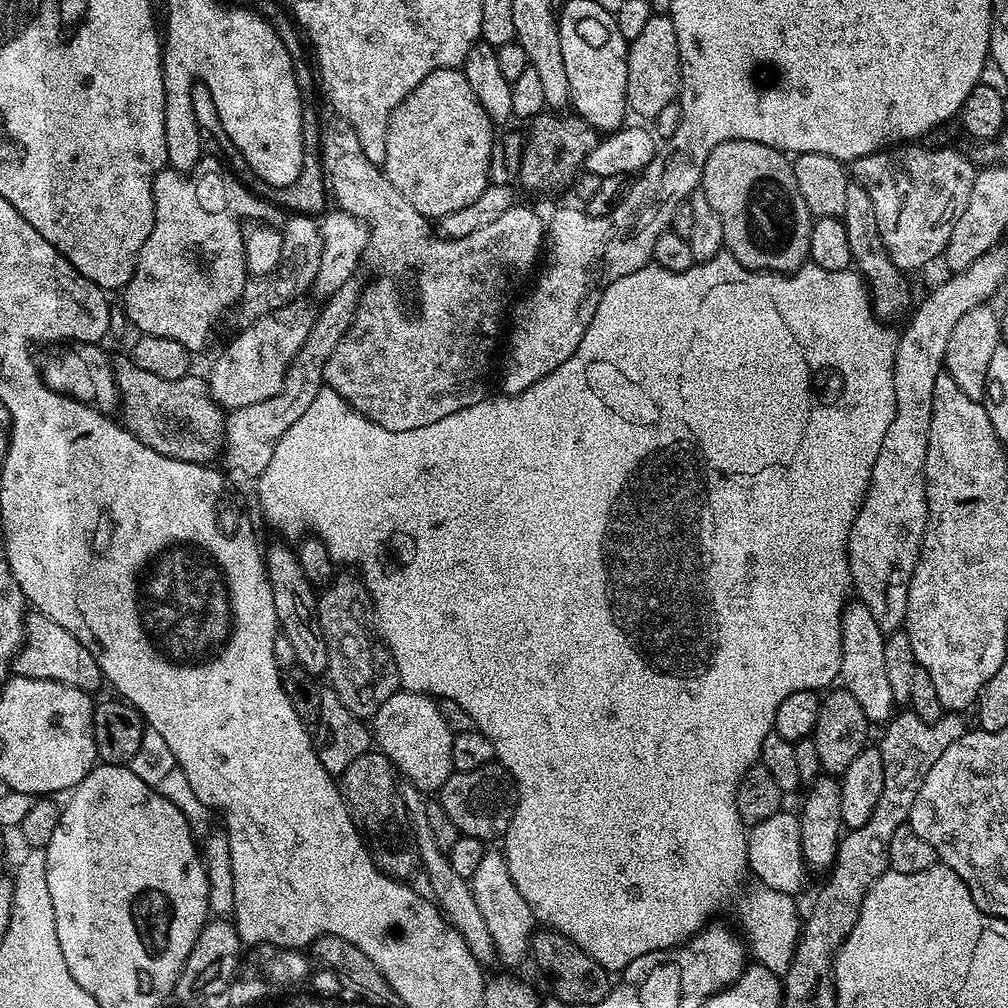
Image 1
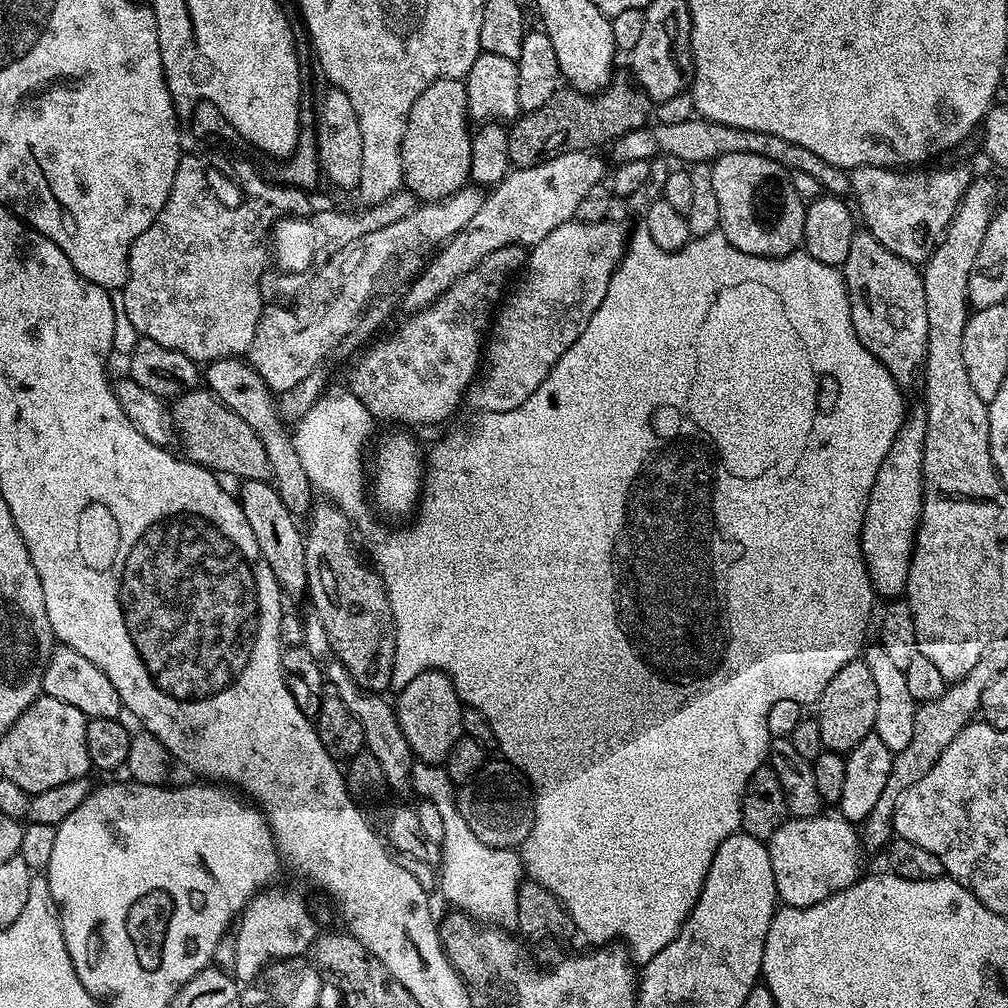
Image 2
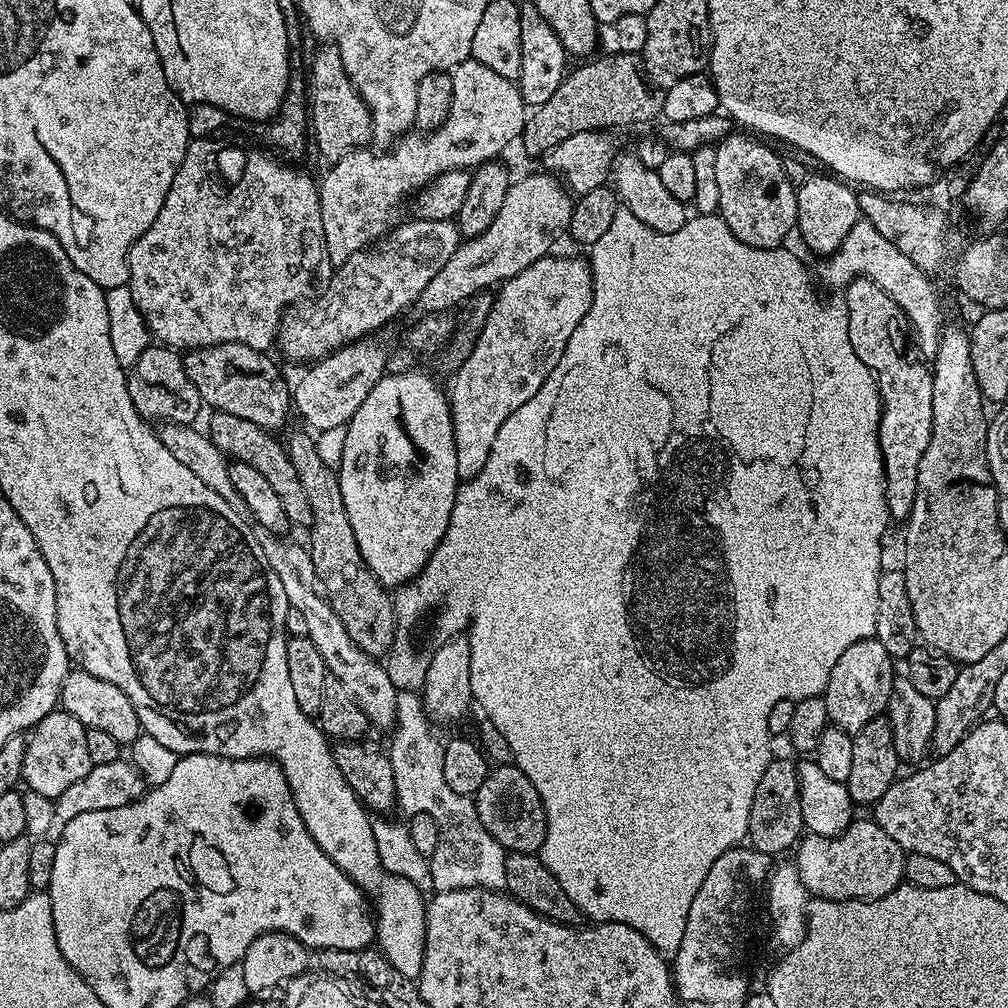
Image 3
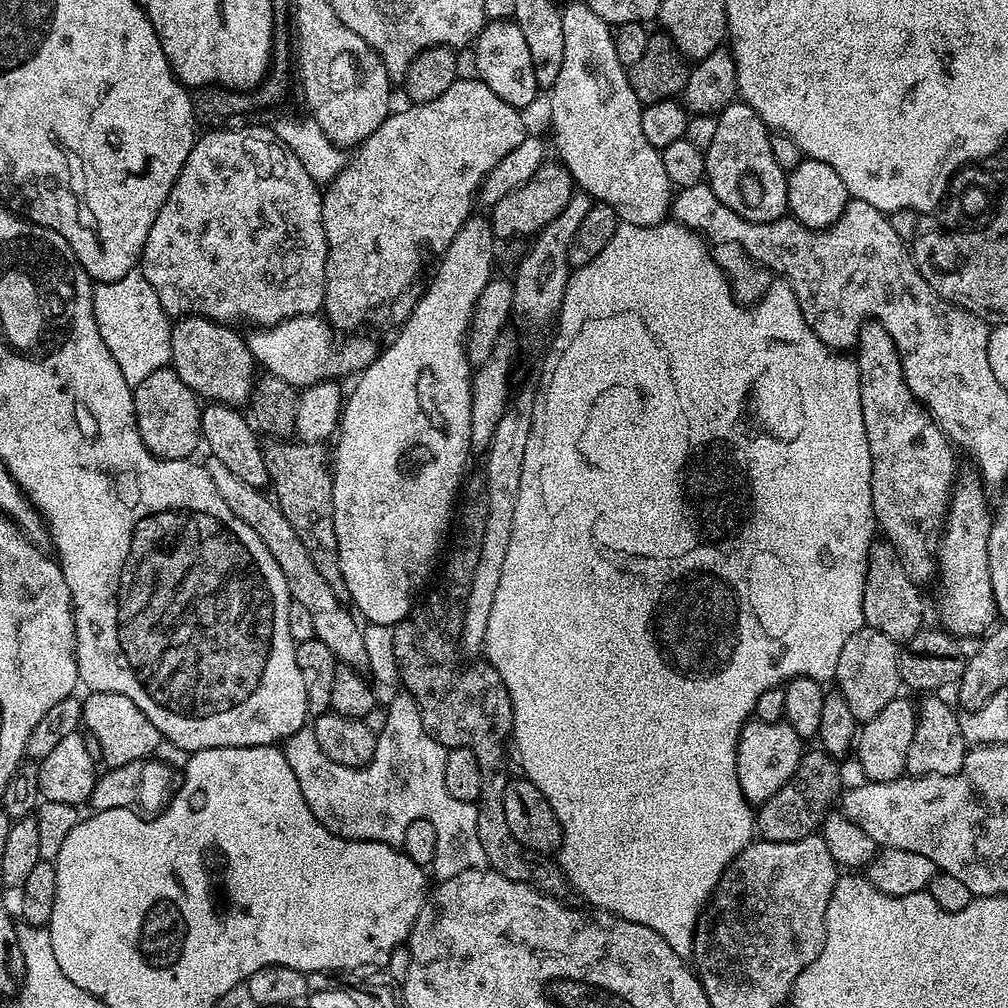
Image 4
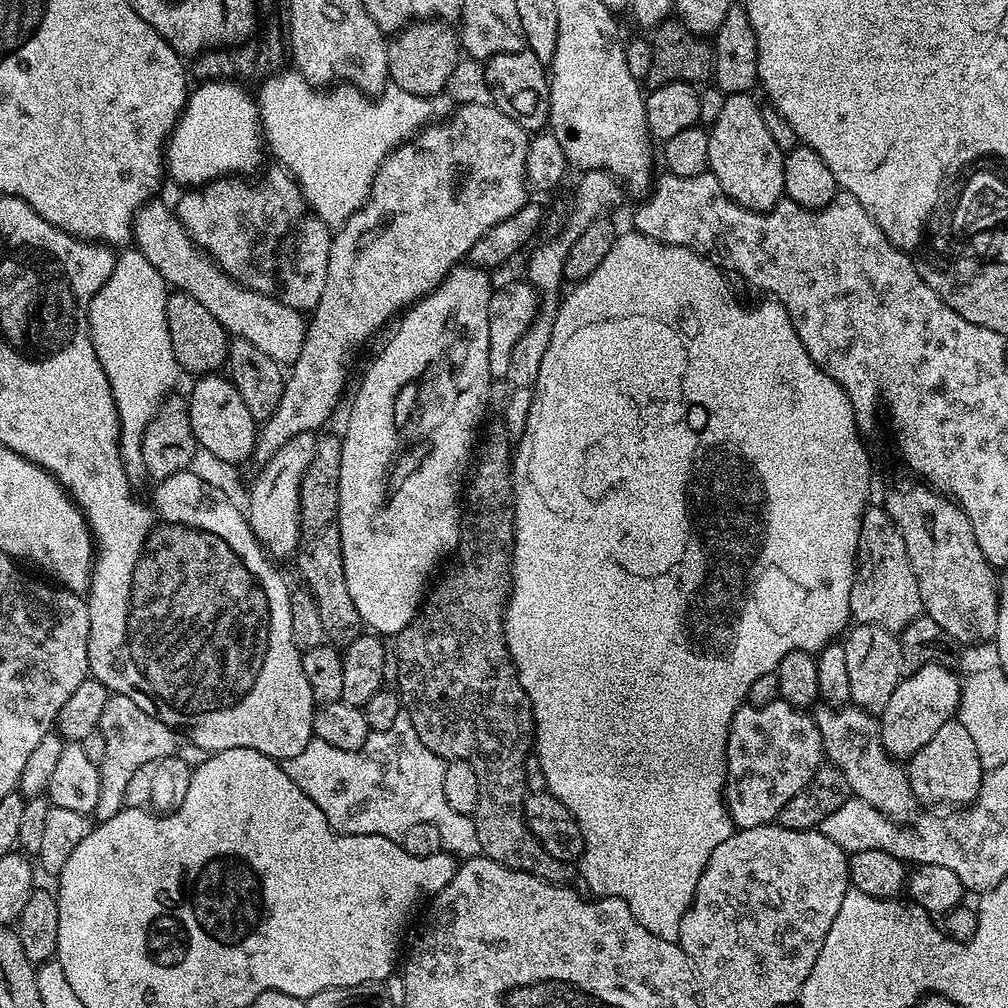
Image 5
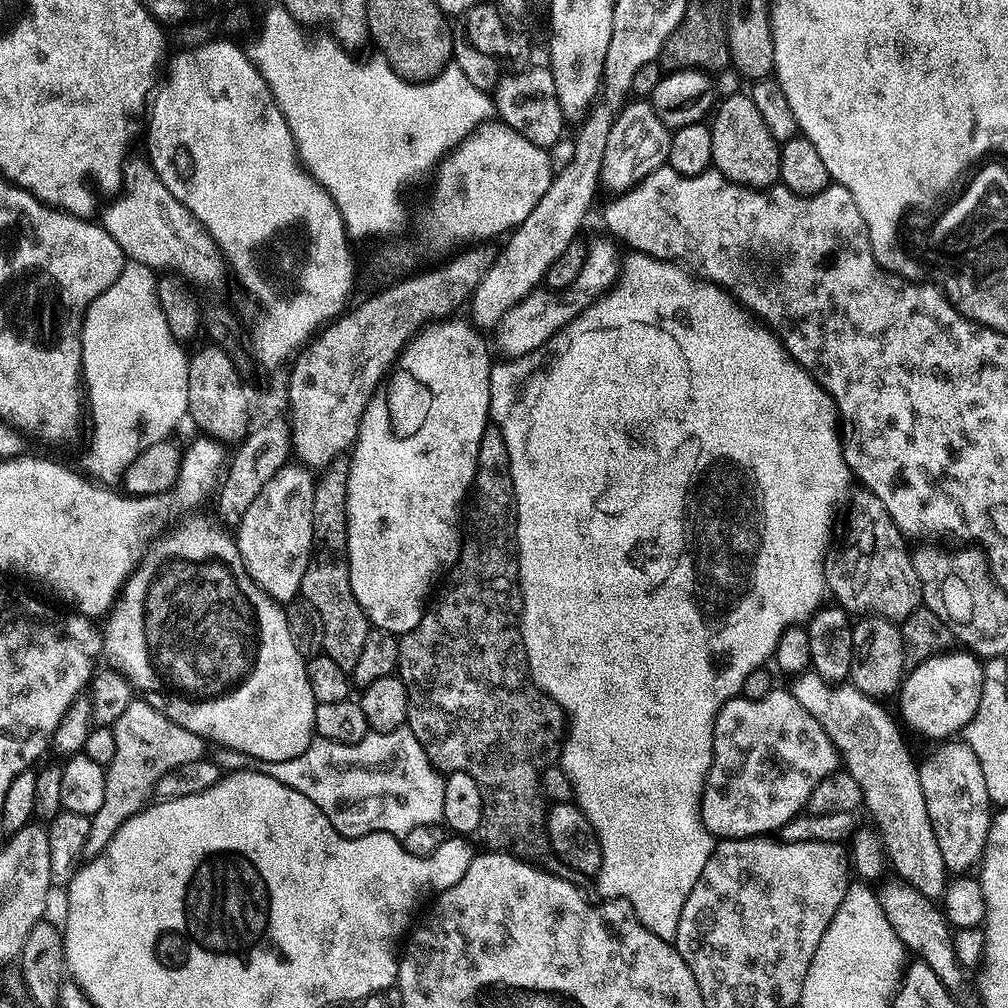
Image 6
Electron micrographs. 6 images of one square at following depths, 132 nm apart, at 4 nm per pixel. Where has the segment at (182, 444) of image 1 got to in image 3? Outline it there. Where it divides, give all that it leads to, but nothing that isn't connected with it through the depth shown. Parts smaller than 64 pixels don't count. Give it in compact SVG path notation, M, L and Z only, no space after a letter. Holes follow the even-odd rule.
M213 411L211 416L212 421L209 422L208 428L206 427L206 432L211 436L214 446L218 446L220 453L227 456L229 461L241 460L254 466L254 470L262 470L264 477L270 481L270 486L274 486L274 490L282 498L282 507L286 509L289 525L311 525L312 507L306 498L306 490L302 488L298 470L294 470L294 462L290 462L287 447L281 441L279 444L271 431L238 418L237 415Z

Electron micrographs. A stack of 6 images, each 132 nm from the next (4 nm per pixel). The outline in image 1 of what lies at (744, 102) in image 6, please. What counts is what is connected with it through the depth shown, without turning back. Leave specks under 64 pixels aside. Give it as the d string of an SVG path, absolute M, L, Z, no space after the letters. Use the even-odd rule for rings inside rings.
M722 142L706 158L702 189L722 222L724 248L754 272L796 272L808 260L813 214L798 190L792 160L762 142Z

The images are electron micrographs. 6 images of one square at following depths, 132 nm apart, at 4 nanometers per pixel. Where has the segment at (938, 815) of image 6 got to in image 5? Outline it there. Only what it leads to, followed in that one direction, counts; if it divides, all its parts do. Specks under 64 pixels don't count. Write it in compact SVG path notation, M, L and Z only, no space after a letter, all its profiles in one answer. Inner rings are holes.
M953 718L942 726L922 750L907 761L906 771L909 784L917 801L928 804L948 804L944 806L967 806L980 793L986 769L980 764L978 749L970 738L969 731L959 718Z

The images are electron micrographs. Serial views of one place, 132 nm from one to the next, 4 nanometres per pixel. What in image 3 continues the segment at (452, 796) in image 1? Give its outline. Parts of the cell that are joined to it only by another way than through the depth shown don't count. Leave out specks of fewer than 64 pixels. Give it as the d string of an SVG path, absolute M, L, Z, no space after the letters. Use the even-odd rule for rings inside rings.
M507 763L501 768L493 767L486 782L478 786L474 797L478 818L489 834L508 852L539 853L548 829L542 798L538 790L534 790L534 782L530 782L530 778L526 778L526 774L522 774L515 763Z

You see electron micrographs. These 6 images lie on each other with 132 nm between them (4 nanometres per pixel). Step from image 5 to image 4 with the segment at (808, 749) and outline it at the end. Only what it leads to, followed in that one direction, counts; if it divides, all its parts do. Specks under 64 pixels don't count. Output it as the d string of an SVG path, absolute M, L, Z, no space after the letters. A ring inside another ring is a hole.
M749 719L744 725L740 741L736 747L736 773L738 784L742 786L742 794L753 806L765 804L798 770L801 758L806 751L805 741L800 739L794 730L783 720L778 722L762 722Z

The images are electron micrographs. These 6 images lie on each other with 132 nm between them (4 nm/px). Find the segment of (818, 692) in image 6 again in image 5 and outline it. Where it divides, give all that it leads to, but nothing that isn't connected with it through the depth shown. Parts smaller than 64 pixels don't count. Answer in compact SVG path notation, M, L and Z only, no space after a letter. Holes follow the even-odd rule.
M822 704L813 711L812 717L822 734L825 759L833 767L842 770L849 791L897 823L909 821L917 811L918 801L909 784L907 771L882 746L877 717L852 704L842 708Z

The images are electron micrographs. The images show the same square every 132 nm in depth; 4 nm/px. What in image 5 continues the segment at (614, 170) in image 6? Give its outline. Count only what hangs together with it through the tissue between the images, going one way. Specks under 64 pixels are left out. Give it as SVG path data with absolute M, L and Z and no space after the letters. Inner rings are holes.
M590 168L583 173L584 176L576 184L576 193L572 196L572 209L560 228L560 233L549 244L544 244L528 260L527 283L536 290L537 297L542 298L538 308L536 321L532 323L528 333L514 346L514 354L510 354L510 370L506 377L508 383L508 397L504 400L504 413L502 419L506 430L513 438L518 438L526 430L526 418L530 418L530 406L534 398L534 390L538 382L538 366L542 366L542 358L546 355L546 346L550 346L552 337L552 324L556 320L558 297L561 295L560 284L565 283L564 266L566 254L570 254L570 246L574 238L582 235L582 230L590 226L598 218L612 214L620 204L620 199L626 196L625 189L615 176L603 168Z

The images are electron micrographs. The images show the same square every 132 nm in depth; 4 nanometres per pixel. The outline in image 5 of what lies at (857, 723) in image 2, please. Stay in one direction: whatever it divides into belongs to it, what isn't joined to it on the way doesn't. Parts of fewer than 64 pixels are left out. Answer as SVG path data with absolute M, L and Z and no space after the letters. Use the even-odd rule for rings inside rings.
M856 624L847 629L842 643L846 650L851 703L862 711L873 714L886 710L886 705L890 703L890 697L894 695L904 672L897 633L887 632L882 626L873 624Z

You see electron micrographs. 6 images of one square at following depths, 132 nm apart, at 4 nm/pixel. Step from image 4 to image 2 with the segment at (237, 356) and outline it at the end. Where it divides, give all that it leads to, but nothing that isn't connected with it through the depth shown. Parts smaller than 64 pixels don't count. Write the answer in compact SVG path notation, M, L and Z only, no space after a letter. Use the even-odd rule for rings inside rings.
M228 356L225 360L211 361L205 367L204 382L207 382L207 389L216 399L234 410L258 434L263 449L266 450L266 456L270 458L272 480L282 504L293 516L305 517L314 503L314 489L302 462L299 461L291 431L285 428L287 425L280 415L277 399L266 386L265 380L253 370L247 359Z

